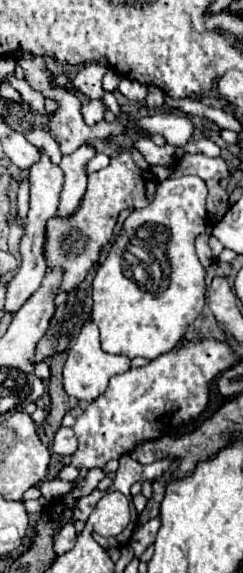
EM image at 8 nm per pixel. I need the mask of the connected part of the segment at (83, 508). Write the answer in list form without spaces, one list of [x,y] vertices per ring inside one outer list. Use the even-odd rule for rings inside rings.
[[[95,489],[95,491],[91,491],[87,497],[81,497],[79,501],[77,501],[77,505],[75,505],[75,509],[73,509],[73,521],[87,521],[87,517],[89,517],[89,513],[93,511],[93,505],[105,495],[107,491],[99,491],[99,489]]]

